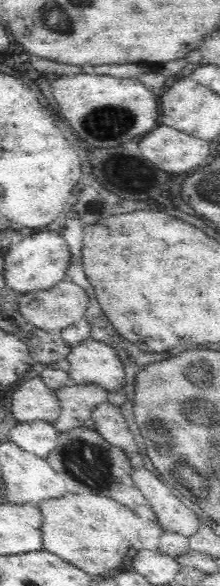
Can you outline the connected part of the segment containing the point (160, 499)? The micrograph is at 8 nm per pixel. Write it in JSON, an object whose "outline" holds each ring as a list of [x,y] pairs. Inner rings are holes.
{"outline":[[[145,467],[133,469],[131,473],[136,487],[144,494],[164,531],[174,531],[186,538],[196,534],[201,526],[196,514],[164,485],[161,478],[154,477]]]}

